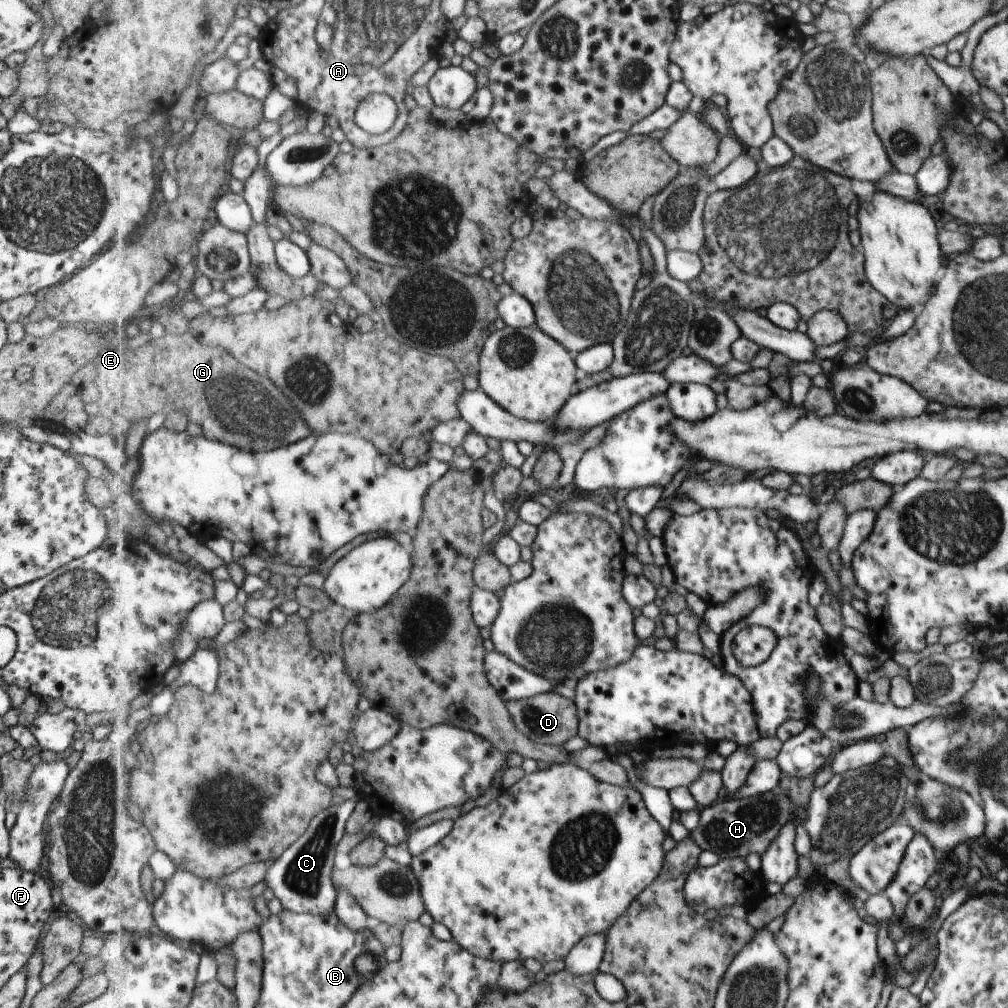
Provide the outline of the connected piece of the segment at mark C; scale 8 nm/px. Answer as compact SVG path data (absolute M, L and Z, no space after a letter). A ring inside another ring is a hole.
M347 799L340 805L331 805L314 816L307 832L269 866L266 886L273 890L274 896L281 900L285 909L322 917L335 913L338 899L338 890L332 879L335 852L337 844L347 834L346 824L355 812L358 802L359 800Z

